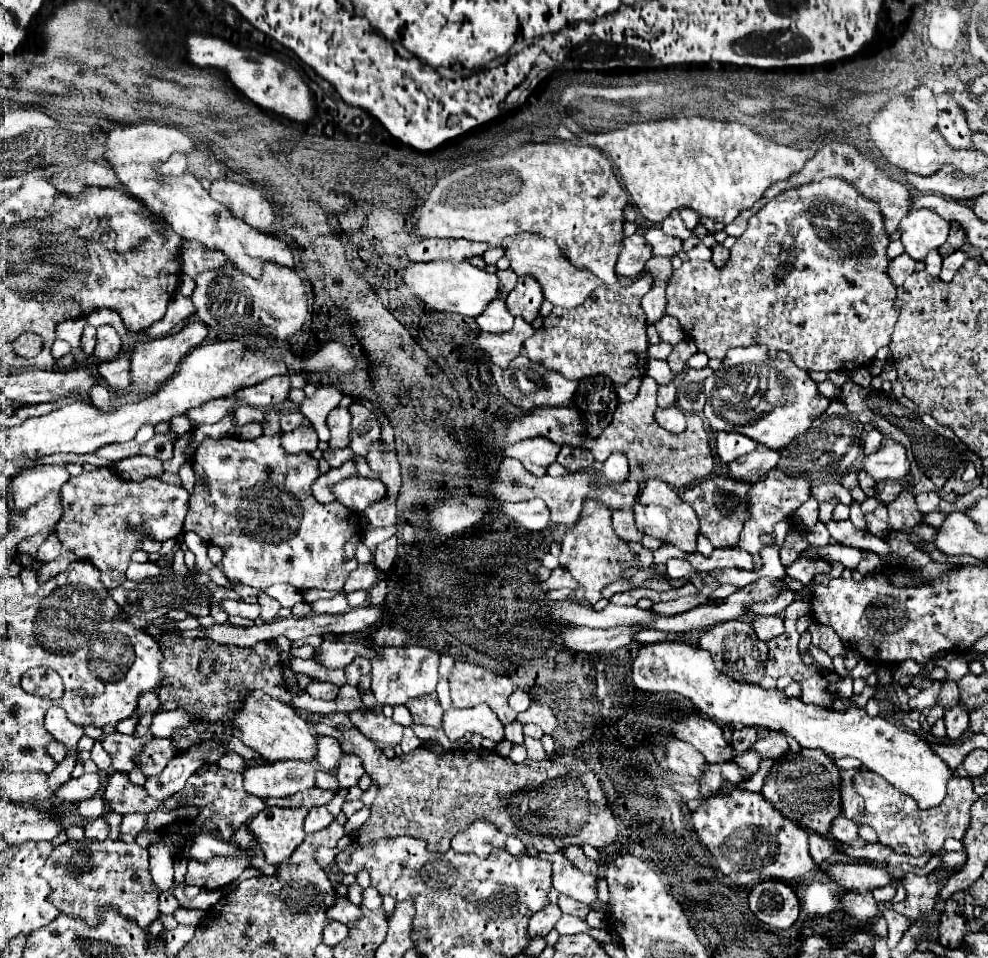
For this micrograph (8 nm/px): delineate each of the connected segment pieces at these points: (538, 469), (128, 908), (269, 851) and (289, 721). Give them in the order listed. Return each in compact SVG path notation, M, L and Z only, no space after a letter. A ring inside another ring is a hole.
M522 439L514 445L504 447L506 457L518 459L528 471L542 477L546 475L548 467L558 459L560 447L550 443L550 439Z
M120 839L66 841L54 847L40 877L44 877L52 889L48 903L64 915L86 921L90 927L100 925L98 911L102 907L114 907L124 919L134 921L142 929L150 927L160 913L160 889L148 871L148 851L140 849L136 843L124 843Z
M266 807L250 821L248 827L258 841L266 863L278 865L298 849L306 837L306 813L308 811L304 807Z
M248 691L246 695L240 695L240 703L242 705L238 709L232 709L230 727L232 727L234 737L238 737L244 745L258 751L266 761L288 761L288 759L310 761L310 759L314 759L314 755L316 755L314 739L318 741L320 735L316 733L318 723L310 719L310 715L312 715L310 711L300 709L294 713L294 709L290 705L272 699L270 695L266 695L262 691ZM304 719L306 721L310 719L310 731L308 731L308 723Z

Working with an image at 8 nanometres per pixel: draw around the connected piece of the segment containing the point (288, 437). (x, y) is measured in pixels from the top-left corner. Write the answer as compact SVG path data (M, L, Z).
M312 425L296 427L294 431L282 433L282 449L288 453L300 451L316 451L318 449L318 435Z

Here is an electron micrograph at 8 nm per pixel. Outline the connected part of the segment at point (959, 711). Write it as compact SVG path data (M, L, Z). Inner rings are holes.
M958 705L944 715L944 723L946 723L946 737L950 741L958 741L968 729L968 713Z

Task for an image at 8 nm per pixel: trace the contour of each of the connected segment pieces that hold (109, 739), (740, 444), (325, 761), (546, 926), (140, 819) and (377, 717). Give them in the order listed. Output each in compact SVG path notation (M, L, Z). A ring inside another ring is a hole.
M108 733L102 739L102 747L112 757L112 767L116 771L132 771L138 767L136 757L142 753L144 743L136 735L124 735L124 733Z
M720 431L718 437L716 437L716 453L718 453L722 463L730 463L730 461L738 459L740 455L746 455L746 453L754 451L756 445L758 443L754 443L750 437L738 435L738 433Z
M322 737L318 741L318 755L316 761L324 771L334 771L338 767L338 761L342 757L340 743L334 737Z
M548 905L542 911L534 913L528 923L528 937L530 939L546 937L552 931L552 927L556 925L556 921L560 919L560 915L562 915L562 911L556 905Z
M124 815L120 823L120 835L138 835L146 825L146 815Z
M352 711L348 713L350 721L372 741L378 743L378 747L396 747L402 741L402 725L394 723L382 713L360 713Z

